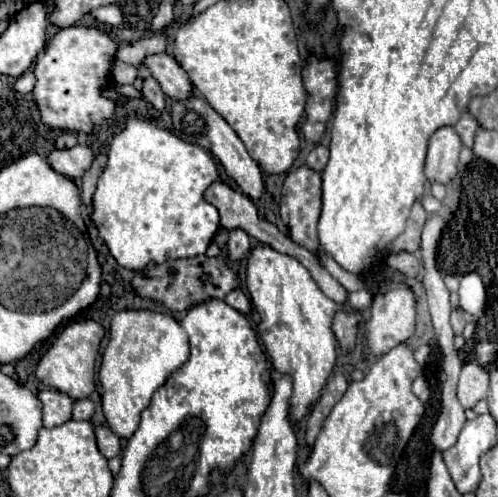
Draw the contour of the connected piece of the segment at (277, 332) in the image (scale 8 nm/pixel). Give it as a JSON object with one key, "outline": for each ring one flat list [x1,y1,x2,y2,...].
{"outline":[[259,244,249,252,245,284,253,308,261,316,259,336,273,368,277,372,287,372,293,378,291,418,301,420,309,406,319,400,319,392,323,392,323,386,333,372,337,352,331,324,339,306,317,288,315,280,297,258,281,254,267,244]]}

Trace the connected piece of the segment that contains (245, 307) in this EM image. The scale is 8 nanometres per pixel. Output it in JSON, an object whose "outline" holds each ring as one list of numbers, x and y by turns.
{"outline":[[240,289,231,291,225,297,225,302,241,313,248,314,252,309,250,299]]}

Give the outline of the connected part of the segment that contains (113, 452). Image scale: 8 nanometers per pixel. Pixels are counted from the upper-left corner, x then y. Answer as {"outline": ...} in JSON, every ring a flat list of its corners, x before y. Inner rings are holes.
{"outline":[[97,426,95,428,95,436,97,436,99,452,105,458,113,458,113,456,117,456,121,452,121,440,111,432,109,426]]}

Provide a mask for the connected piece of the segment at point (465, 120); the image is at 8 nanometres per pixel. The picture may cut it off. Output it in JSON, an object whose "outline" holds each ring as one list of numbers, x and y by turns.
{"outline":[[463,112,463,114,461,114,459,122,455,124,455,130,459,132,459,136,461,136,461,140,463,140,463,146,469,146,469,148,471,148,477,126,479,126,477,120,475,120,469,112]]}

